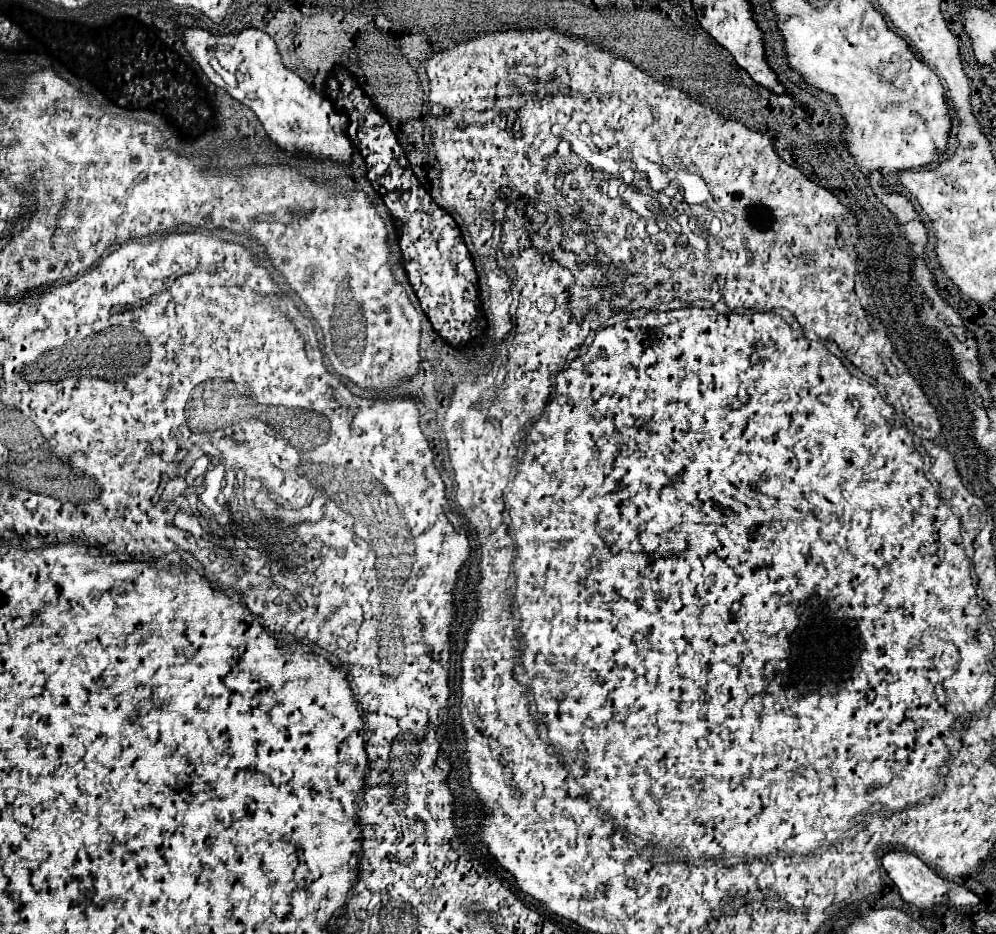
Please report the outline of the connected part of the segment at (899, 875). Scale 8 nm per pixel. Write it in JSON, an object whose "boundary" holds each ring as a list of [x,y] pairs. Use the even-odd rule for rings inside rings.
{"boundary":[[[890,851],[890,853],[886,853],[886,855],[882,857],[882,867],[886,869],[886,873],[888,873],[888,877],[892,879],[892,883],[898,887],[902,899],[908,901],[908,903],[914,903],[914,905],[920,907],[922,911],[924,911],[924,909],[926,909],[926,911],[934,911],[934,907],[936,907],[938,903],[948,903],[948,901],[950,901],[950,905],[956,905],[956,907],[962,907],[962,905],[974,907],[974,905],[980,903],[980,899],[978,899],[970,889],[960,887],[960,885],[956,885],[954,881],[942,879],[942,877],[936,875],[922,859],[918,859],[916,855],[908,853],[908,851]]]}

